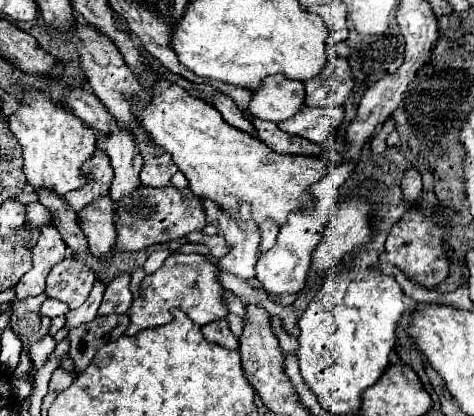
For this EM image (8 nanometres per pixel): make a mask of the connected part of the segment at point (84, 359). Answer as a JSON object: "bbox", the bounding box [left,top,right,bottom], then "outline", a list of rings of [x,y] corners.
{"bbox":[69,314,129,376],"outline":[[[113,314],[113,316],[97,316],[93,322],[71,330],[69,332],[69,344],[71,344],[69,356],[75,364],[75,376],[81,374],[91,364],[93,356],[97,354],[101,346],[123,336],[127,328],[129,328],[129,316]]]}

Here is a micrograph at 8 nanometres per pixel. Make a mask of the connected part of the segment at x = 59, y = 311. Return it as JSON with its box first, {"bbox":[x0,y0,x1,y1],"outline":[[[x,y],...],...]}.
{"bbox":[41,298,69,318],"outline":[[[47,298],[47,300],[41,304],[41,314],[43,314],[43,316],[49,316],[49,318],[63,316],[67,310],[69,310],[67,304],[63,304],[61,300],[55,300],[55,298]]]}

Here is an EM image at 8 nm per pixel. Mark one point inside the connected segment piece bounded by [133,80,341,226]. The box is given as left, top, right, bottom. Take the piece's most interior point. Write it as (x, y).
(222, 163)

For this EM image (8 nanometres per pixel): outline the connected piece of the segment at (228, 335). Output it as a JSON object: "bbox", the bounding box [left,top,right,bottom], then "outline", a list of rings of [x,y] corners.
{"bbox":[201,320,239,350],"outline":[[[217,320],[215,324],[205,324],[201,328],[203,336],[215,344],[221,344],[223,348],[229,350],[239,350],[239,338],[233,336],[233,332],[229,330],[229,322],[227,320]]]}

